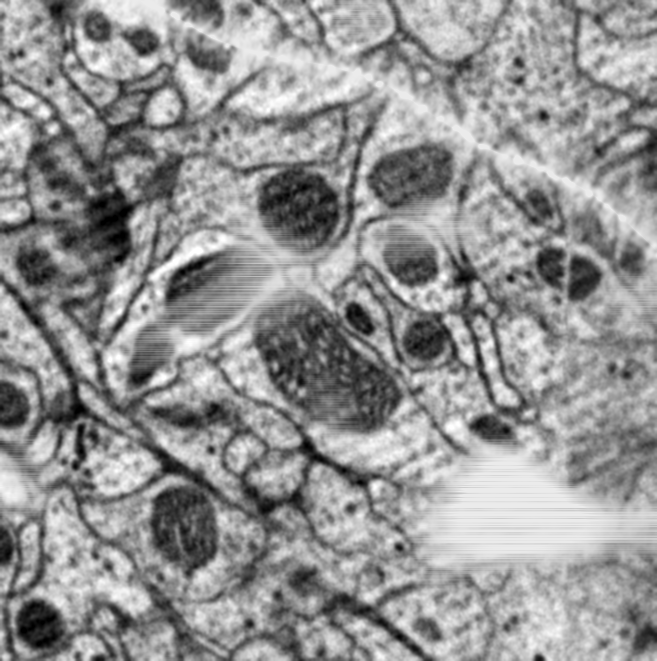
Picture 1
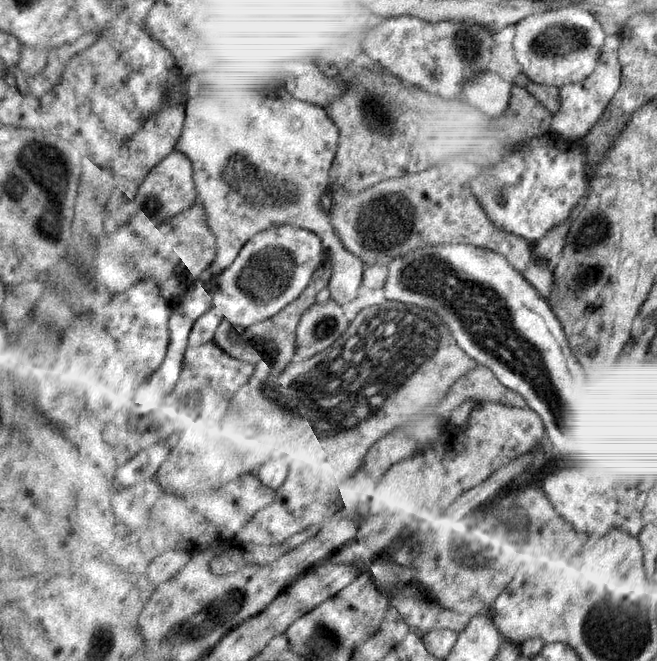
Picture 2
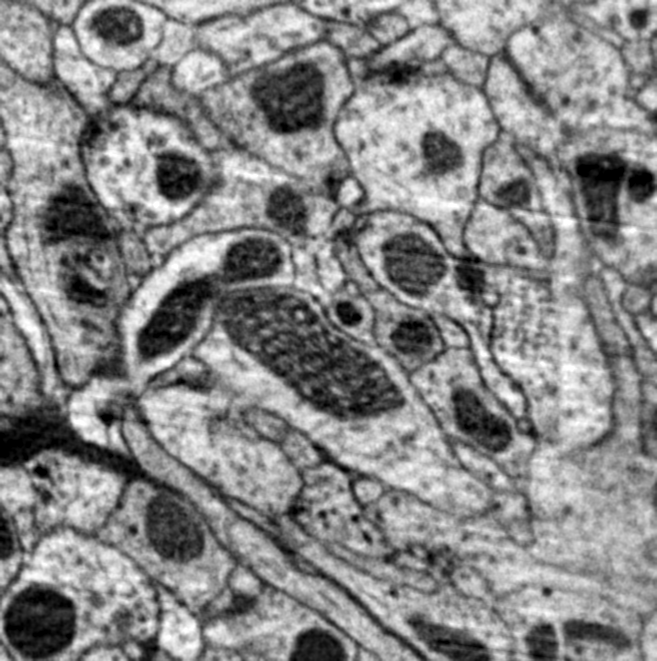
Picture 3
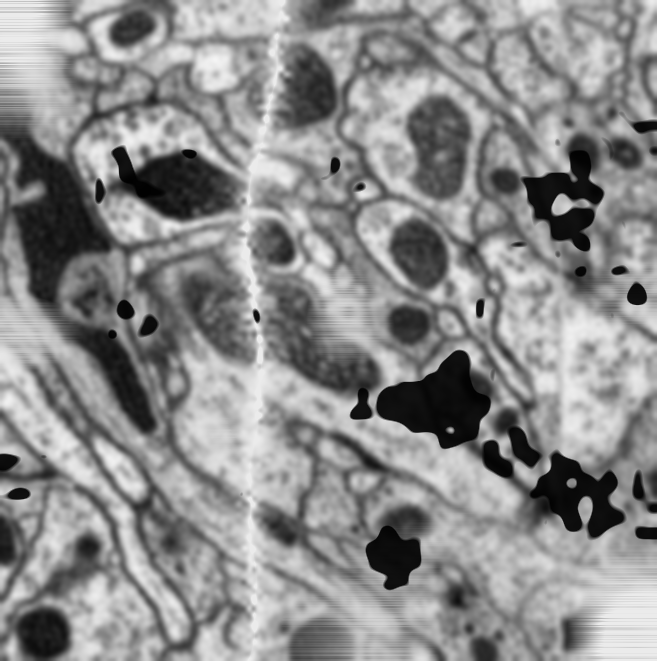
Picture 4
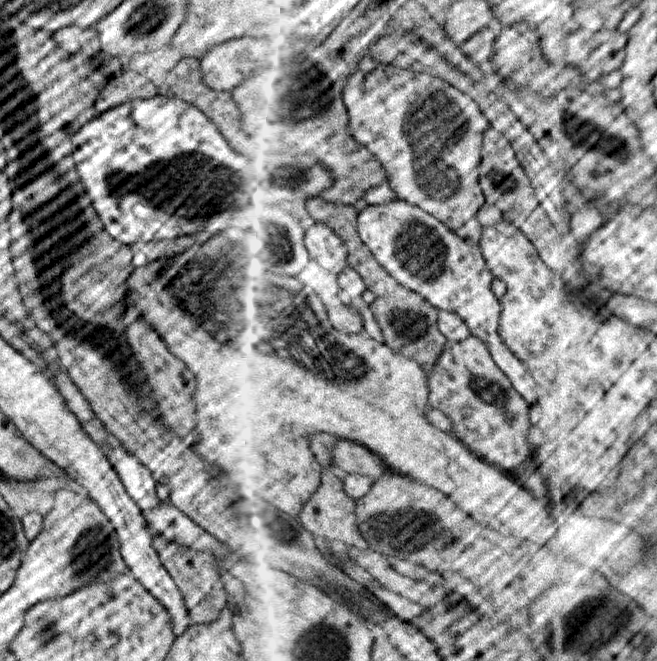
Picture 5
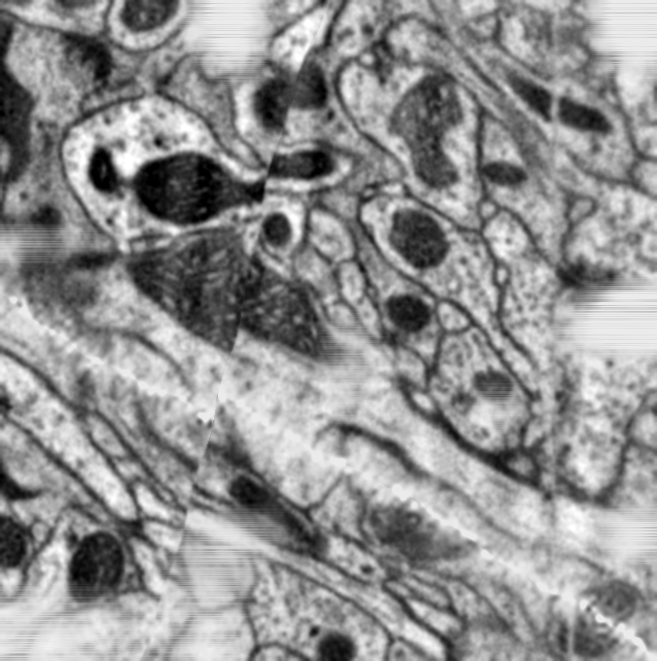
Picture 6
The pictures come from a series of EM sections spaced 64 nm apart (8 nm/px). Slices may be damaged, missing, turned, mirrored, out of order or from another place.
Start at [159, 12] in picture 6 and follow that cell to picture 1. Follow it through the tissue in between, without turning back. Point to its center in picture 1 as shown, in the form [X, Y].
[116, 39]

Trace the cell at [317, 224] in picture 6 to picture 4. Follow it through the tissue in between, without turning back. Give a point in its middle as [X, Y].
[318, 248]

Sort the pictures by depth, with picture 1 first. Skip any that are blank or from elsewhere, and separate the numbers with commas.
1, 2, 3, 4, 5, 6

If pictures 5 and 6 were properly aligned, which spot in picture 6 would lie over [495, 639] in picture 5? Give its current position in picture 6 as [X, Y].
[507, 639]

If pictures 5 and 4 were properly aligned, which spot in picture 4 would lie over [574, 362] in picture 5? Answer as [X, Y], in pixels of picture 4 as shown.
[575, 360]

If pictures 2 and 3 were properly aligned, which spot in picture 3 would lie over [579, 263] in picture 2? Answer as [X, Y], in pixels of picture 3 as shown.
[95, 249]

